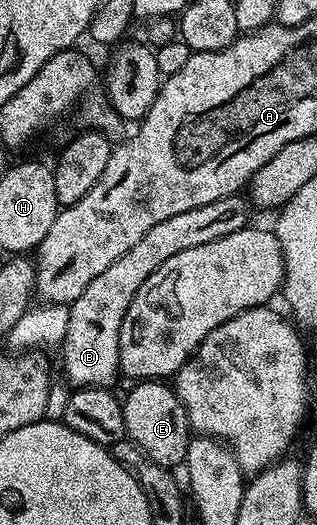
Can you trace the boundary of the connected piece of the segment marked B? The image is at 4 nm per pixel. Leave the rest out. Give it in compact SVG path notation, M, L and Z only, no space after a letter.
M240 193L232 194L223 200L211 200L211 204L203 204L199 208L190 208L187 212L179 212L168 220L155 224L150 228L143 240L138 240L132 248L127 248L115 264L111 264L104 272L99 272L87 288L69 306L67 332L61 341L61 366L65 369L65 378L70 387L82 386L112 387L113 381L119 378L119 332L123 324L123 316L127 316L127 308L139 292L143 280L159 268L175 252L187 252L187 248L199 248L199 244L211 244L211 240L219 240L223 236L231 236L231 232L239 232L250 225L249 210L251 206Z

